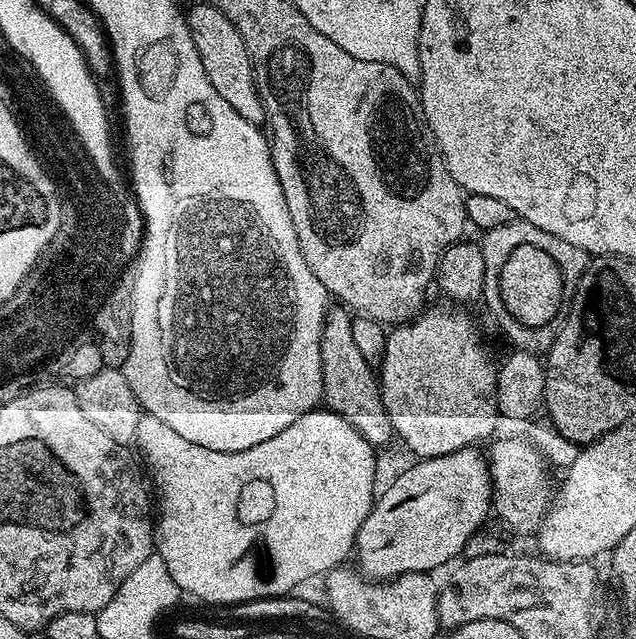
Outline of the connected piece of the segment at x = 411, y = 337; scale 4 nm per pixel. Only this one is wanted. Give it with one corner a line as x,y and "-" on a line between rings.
443,305
447,307
431,307
415,316
414,319
401,323
390,328
387,336
387,345
385,347
385,357
378,370
379,388
383,394
383,404
387,410
387,416
391,422
392,432
396,436
403,438
403,443
409,450
419,459
432,459
433,457
441,457
448,455
454,451
460,451
466,447
473,447
482,444
482,439
490,440
496,434
495,426
501,423
501,416
498,409
497,389
498,389
498,374
497,367
494,363
491,364
491,355
487,352
487,347
483,344
483,335
479,332
479,327
466,315
466,310
456,309
451,305

